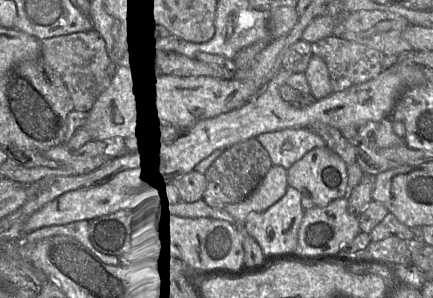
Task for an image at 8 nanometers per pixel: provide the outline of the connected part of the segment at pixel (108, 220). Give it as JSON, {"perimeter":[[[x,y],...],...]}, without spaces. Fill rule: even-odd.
{"perimeter":[[[119,210],[88,220],[91,243],[104,254],[121,256],[129,249],[131,220],[132,210]]]}

